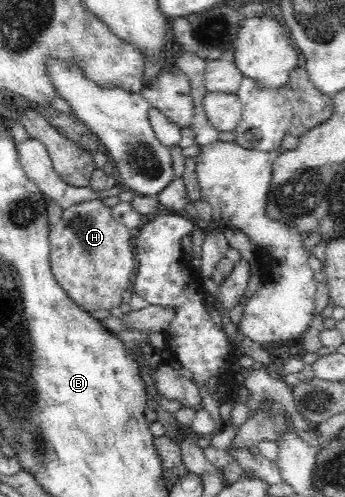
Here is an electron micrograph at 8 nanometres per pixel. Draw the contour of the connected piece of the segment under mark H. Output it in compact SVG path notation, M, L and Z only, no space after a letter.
M92 200L72 205L63 211L63 215L49 228L50 266L58 284L86 312L98 309L111 310L122 303L122 295L131 289L130 277L134 273L134 235L133 230L118 223L105 201Z

